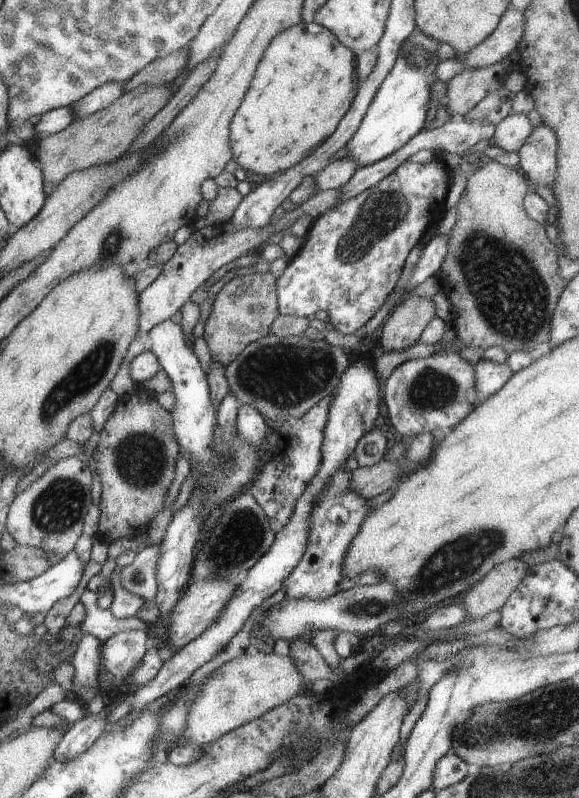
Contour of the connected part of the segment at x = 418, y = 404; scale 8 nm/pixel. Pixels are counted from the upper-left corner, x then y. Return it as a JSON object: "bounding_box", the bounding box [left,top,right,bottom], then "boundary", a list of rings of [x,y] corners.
{"bounding_box":[383,353,487,436],"boundary":[[[432,353],[425,358],[410,359],[393,369],[383,384],[383,402],[386,414],[393,428],[403,436],[415,436],[434,428],[447,432],[453,428],[469,411],[472,411],[487,396],[474,389],[474,368],[457,353]]]}

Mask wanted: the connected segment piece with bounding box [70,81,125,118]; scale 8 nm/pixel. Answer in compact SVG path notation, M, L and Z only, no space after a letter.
M109 81L95 87L91 92L82 96L79 100L71 103L74 118L84 117L96 110L106 107L111 101L114 101L124 92L123 81Z

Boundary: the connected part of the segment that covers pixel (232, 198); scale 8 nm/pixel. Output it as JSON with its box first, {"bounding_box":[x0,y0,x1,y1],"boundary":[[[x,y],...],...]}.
{"bounding_box":[191,187,242,230],"boundary":[[[218,187],[215,198],[209,203],[206,215],[197,217],[191,228],[195,230],[207,225],[227,223],[241,199],[242,196],[235,187]]]}

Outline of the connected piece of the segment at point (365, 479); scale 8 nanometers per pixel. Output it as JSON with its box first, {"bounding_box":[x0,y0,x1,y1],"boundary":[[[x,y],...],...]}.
{"bounding_box":[348,459,402,499],"boundary":[[[381,459],[368,467],[357,467],[350,472],[348,489],[357,493],[361,498],[370,499],[387,488],[391,488],[393,482],[397,483],[402,477],[400,470],[402,461],[389,462]]]}

